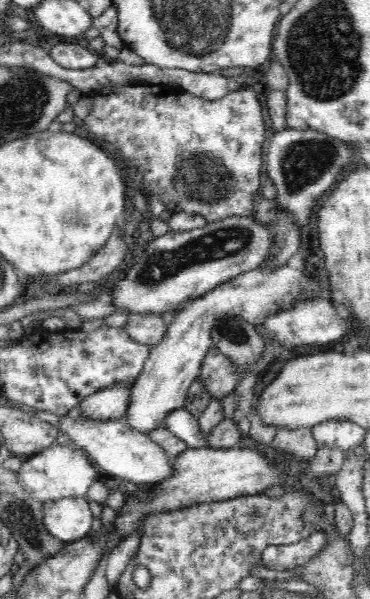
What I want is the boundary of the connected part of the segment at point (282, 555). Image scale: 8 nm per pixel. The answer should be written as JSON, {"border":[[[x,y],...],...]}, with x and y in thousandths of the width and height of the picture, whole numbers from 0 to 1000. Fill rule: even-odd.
{"border":[[[857,881],[835,896],[786,910],[727,910],[711,920],[708,940],[716,948],[770,953],[830,943],[868,917],[889,910],[878,885]]]}

